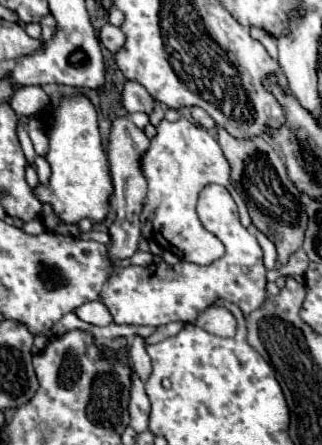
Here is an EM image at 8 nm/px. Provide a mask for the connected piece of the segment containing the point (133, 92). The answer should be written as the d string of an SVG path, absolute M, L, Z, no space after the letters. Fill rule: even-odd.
M127 80L123 84L123 90L121 90L121 102L125 106L125 110L131 114L131 112L145 112L145 114L151 114L151 108L153 108L153 98L151 94L139 84L139 82L133 82L133 80Z

